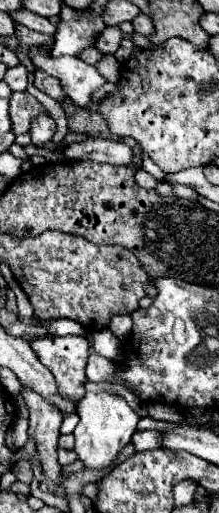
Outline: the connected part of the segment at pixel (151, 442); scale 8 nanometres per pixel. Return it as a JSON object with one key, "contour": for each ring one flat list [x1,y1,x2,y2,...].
{"contour":[[158,430,136,432,136,434,132,436,132,444,134,444,134,448,136,448,138,452,160,448,160,446,162,446,162,432,158,432]]}

